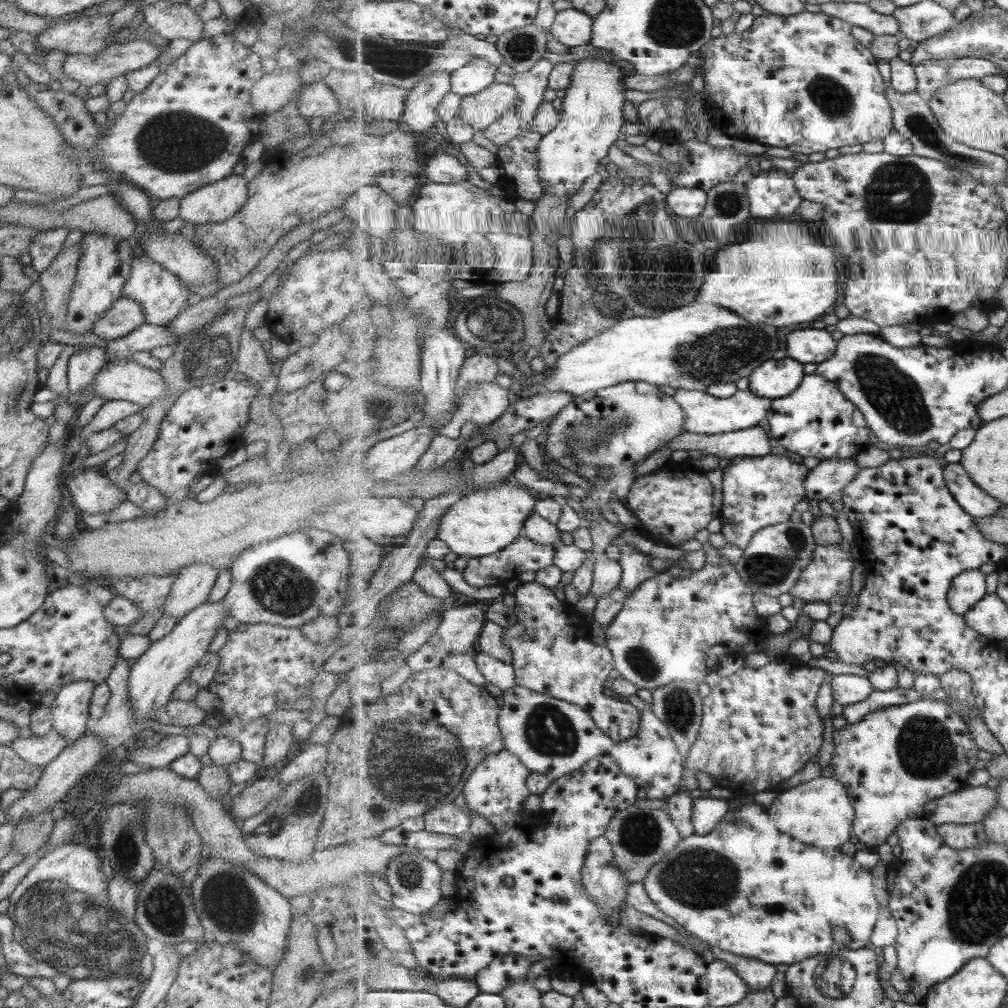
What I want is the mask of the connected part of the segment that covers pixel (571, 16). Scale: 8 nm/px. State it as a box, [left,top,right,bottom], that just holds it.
[551,8,594,46]

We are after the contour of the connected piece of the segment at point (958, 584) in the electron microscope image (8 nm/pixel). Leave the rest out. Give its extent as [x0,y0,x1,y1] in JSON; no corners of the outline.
[950,569,988,616]

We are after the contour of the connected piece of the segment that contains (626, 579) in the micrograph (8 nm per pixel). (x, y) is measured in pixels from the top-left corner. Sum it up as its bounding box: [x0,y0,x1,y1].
[611,538,658,594]

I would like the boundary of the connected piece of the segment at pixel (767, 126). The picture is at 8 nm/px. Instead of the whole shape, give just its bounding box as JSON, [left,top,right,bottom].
[687,11,894,155]

